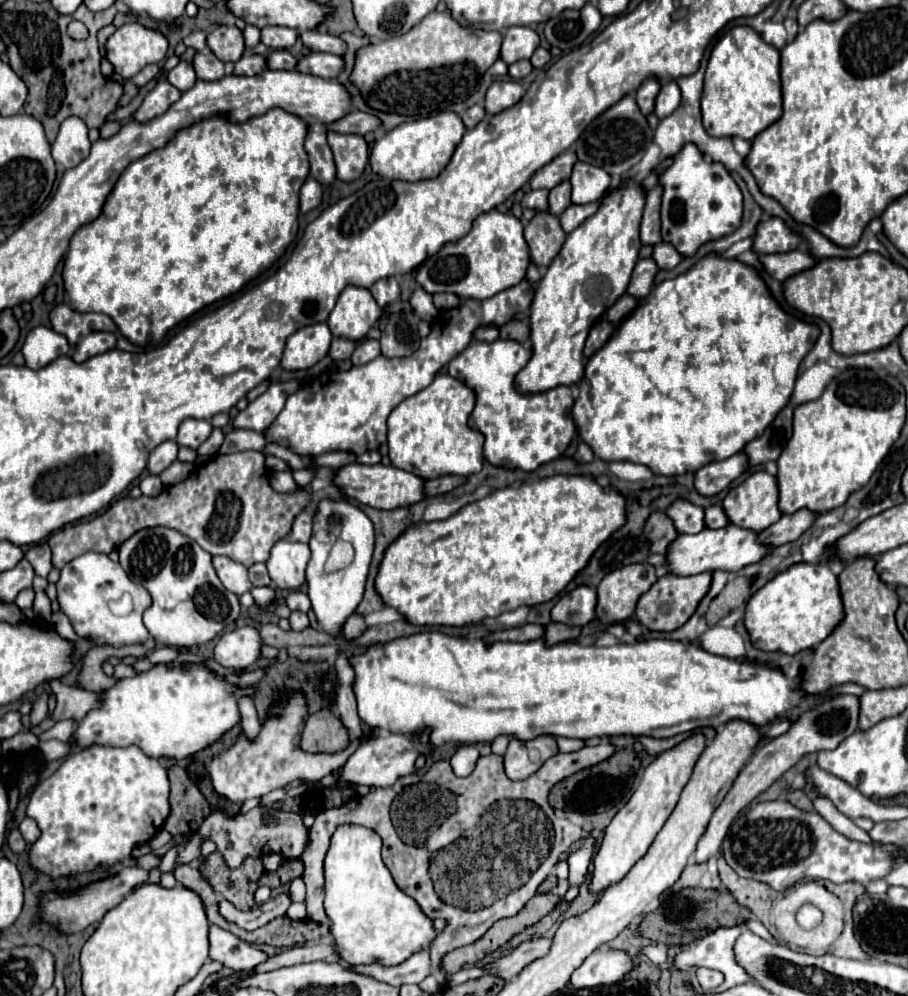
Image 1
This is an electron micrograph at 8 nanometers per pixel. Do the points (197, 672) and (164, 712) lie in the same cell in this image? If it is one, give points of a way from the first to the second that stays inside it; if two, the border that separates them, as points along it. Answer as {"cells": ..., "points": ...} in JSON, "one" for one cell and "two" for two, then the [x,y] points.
{"cells":"one","points":[[185,686],[172,708]]}

